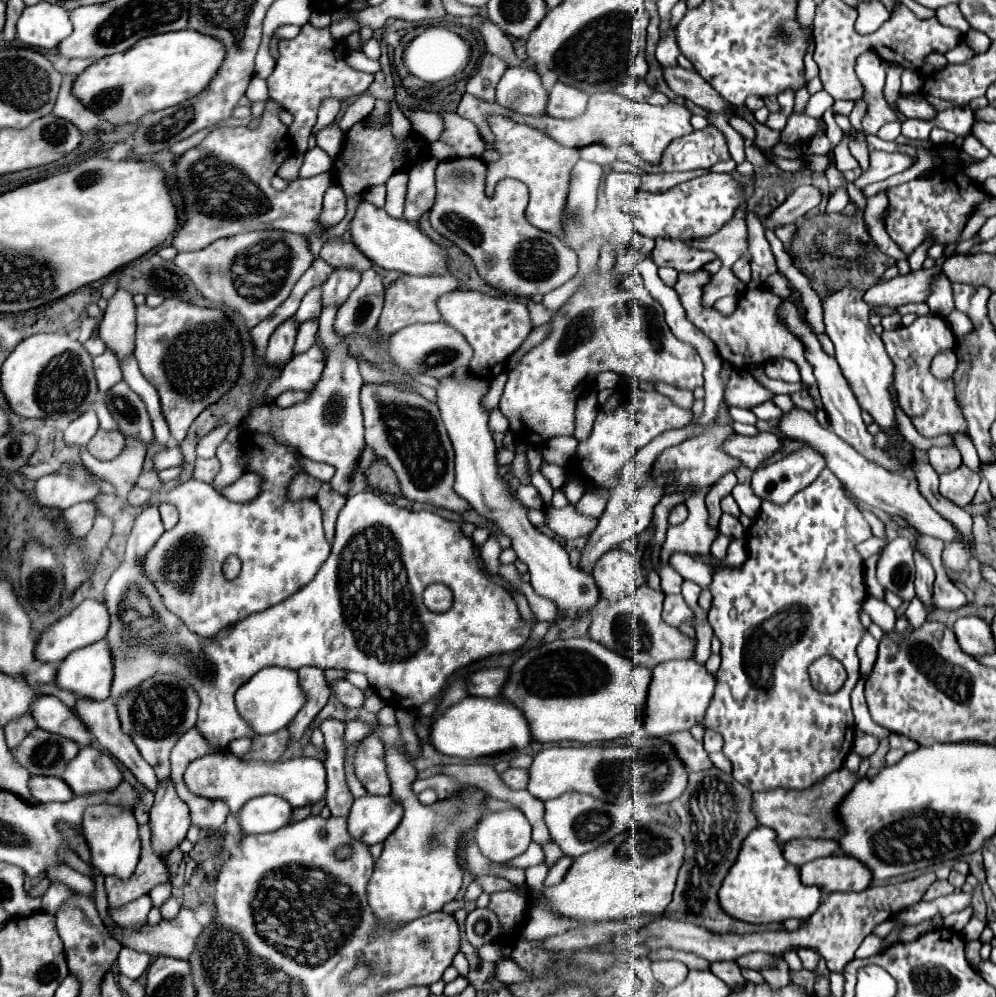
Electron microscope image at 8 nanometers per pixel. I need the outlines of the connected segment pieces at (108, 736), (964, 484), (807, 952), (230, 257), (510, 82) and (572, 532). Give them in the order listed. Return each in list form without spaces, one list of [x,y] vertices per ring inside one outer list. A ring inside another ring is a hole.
[[[78,699],[78,713],[80,713],[80,719],[86,723],[86,727],[92,731],[92,735],[94,735],[94,737],[98,739],[98,743],[102,745],[102,749],[106,749],[108,753],[112,753],[122,765],[126,765],[126,767],[134,773],[134,777],[136,777],[140,783],[144,783],[150,791],[154,791],[156,785],[158,785],[156,775],[154,775],[154,769],[152,769],[148,763],[144,763],[144,759],[142,759],[138,747],[136,747],[134,741],[132,741],[132,737],[122,731],[122,725],[120,725],[120,719],[118,719],[116,703],[114,703],[112,699],[106,699],[106,701],[80,701],[80,699]]]
[[[960,465],[956,471],[940,475],[940,493],[960,507],[974,499],[978,485],[980,475],[966,465]]]
[[[800,949],[800,951],[798,951],[798,957],[802,959],[804,969],[808,969],[808,971],[816,973],[818,963],[820,963],[820,955],[818,955],[814,949]]]
[[[252,231],[234,237],[218,239],[206,249],[178,253],[174,263],[192,279],[198,293],[214,303],[222,303],[240,311],[248,329],[268,319],[284,299],[302,273],[312,265],[314,257],[308,249],[308,239],[288,231]]]
[[[506,69],[498,87],[496,101],[520,115],[546,115],[548,91],[536,69]]]
[[[572,503],[566,505],[564,509],[548,507],[546,513],[548,513],[548,527],[554,533],[558,533],[560,537],[566,537],[566,539],[576,539],[576,537],[590,535],[598,525],[598,519],[582,515],[576,509],[576,505],[572,505]]]

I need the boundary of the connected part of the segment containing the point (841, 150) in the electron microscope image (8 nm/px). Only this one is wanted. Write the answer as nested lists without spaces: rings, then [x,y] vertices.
[[[835,115],[834,118],[836,123],[838,123],[840,128],[844,132],[843,141],[833,150],[835,155],[836,167],[841,171],[848,169],[855,169],[859,167],[859,164],[856,161],[856,159],[852,156],[848,148],[851,125],[843,124],[843,123],[850,123],[849,118],[847,116],[842,115]]]

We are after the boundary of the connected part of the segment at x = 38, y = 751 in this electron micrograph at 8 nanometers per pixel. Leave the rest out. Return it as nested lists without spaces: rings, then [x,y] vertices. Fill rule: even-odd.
[[[34,729],[12,755],[26,767],[32,775],[52,775],[62,777],[66,765],[78,755],[80,747],[76,741],[48,733],[44,729]]]

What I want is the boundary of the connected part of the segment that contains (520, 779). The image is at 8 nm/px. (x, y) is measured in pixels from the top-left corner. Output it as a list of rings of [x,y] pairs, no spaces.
[[[510,767],[508,771],[504,771],[502,781],[510,787],[510,789],[526,789],[528,787],[528,769],[516,769]]]

